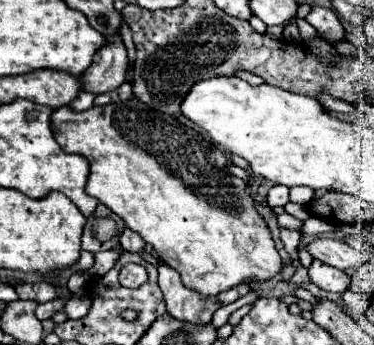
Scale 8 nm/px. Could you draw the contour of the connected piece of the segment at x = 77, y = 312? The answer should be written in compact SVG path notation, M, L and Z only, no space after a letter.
M74 295L74 297L66 303L64 311L66 311L68 319L78 319L78 317L84 317L84 315L88 313L88 307L90 307L90 301L86 299L86 295Z

